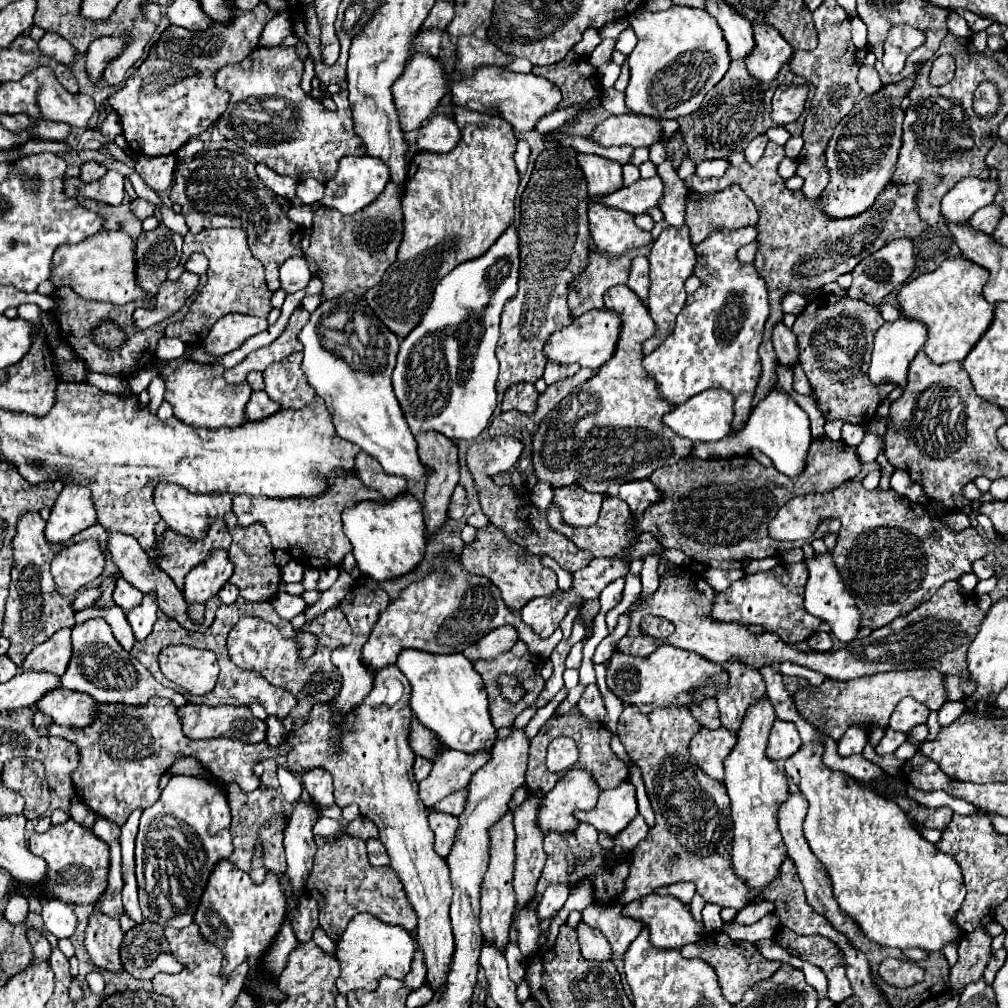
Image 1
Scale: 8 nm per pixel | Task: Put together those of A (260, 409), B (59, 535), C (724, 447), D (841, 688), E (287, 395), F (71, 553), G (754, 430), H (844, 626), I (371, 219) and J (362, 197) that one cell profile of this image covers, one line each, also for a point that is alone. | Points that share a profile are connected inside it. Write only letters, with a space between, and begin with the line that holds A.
A
B
C G
D
E
F
H
I
J

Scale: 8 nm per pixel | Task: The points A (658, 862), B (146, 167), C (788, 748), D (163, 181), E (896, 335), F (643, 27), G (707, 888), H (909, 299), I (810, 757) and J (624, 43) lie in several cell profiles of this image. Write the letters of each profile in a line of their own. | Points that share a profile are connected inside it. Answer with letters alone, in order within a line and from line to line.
A G
B D
C
E
F
H
I
J

